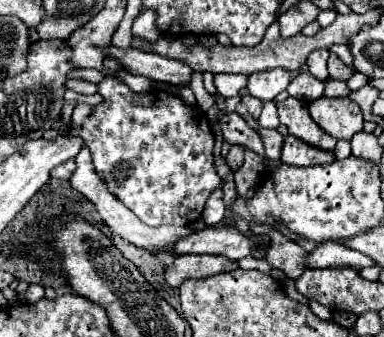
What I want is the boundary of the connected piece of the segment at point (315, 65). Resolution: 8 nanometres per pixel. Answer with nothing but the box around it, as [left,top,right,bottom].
[307,50,329,80]

